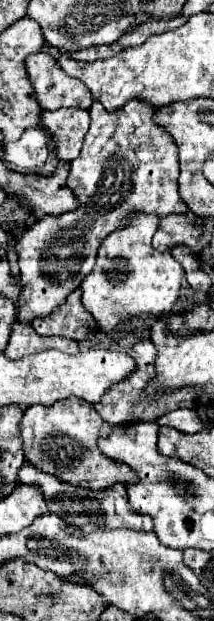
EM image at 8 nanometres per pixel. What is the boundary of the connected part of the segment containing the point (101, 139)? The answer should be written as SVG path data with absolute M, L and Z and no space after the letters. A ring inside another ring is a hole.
M94 101L90 109L90 129L84 137L84 147L80 155L70 161L70 171L68 171L68 187L78 199L78 209L68 211L66 215L56 215L50 217L46 215L44 219L38 219L34 225L30 225L24 233L24 237L16 243L16 255L18 255L18 265L20 265L20 279L24 281L24 291L20 295L20 313L18 321L20 323L32 323L36 317L46 317L50 315L64 299L60 297L48 297L46 293L56 293L58 287L52 287L48 283L48 275L56 277L62 273L68 275L80 275L86 277L96 261L96 253L100 243L112 233L118 231L120 227L126 227L126 219L134 213L152 213L158 217L166 217L170 213L186 213L188 207L178 195L178 149L172 137L152 121L154 117L154 107L142 101L130 101L122 109L108 113L98 101ZM36 283L44 283L48 287L42 291L42 297L32 297L32 287Z

